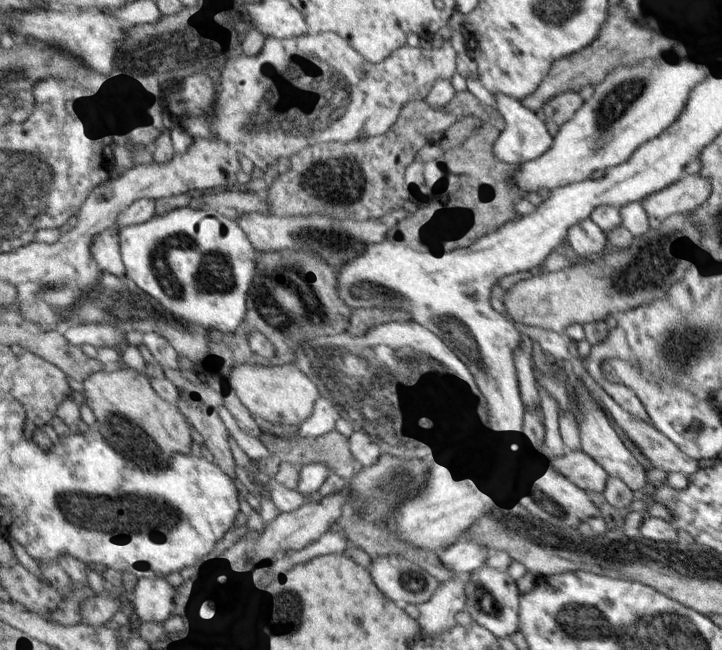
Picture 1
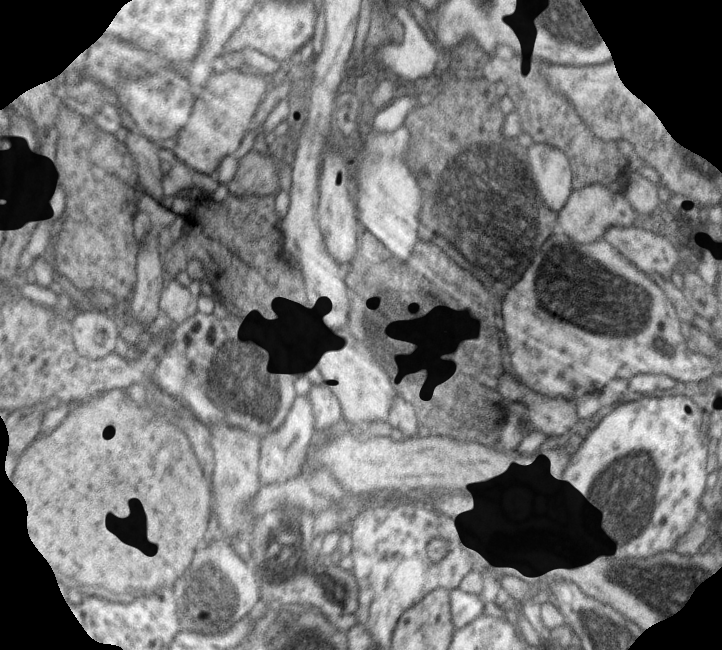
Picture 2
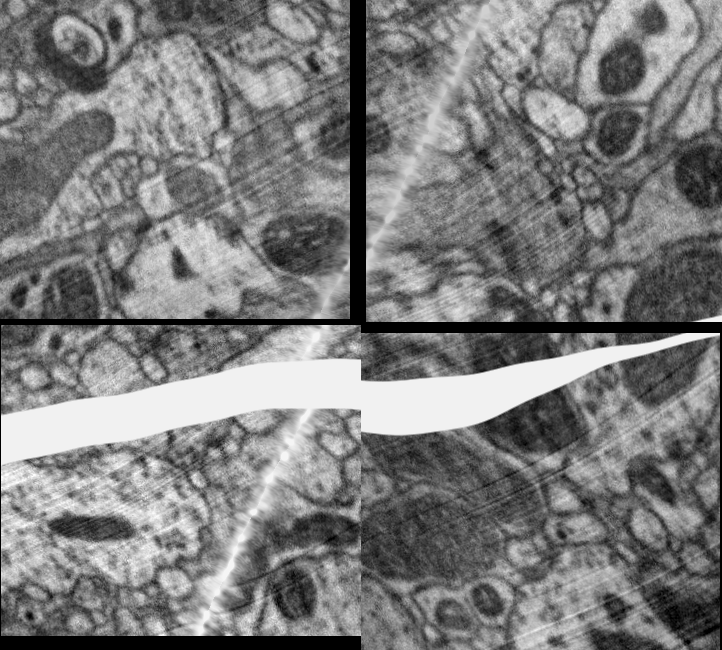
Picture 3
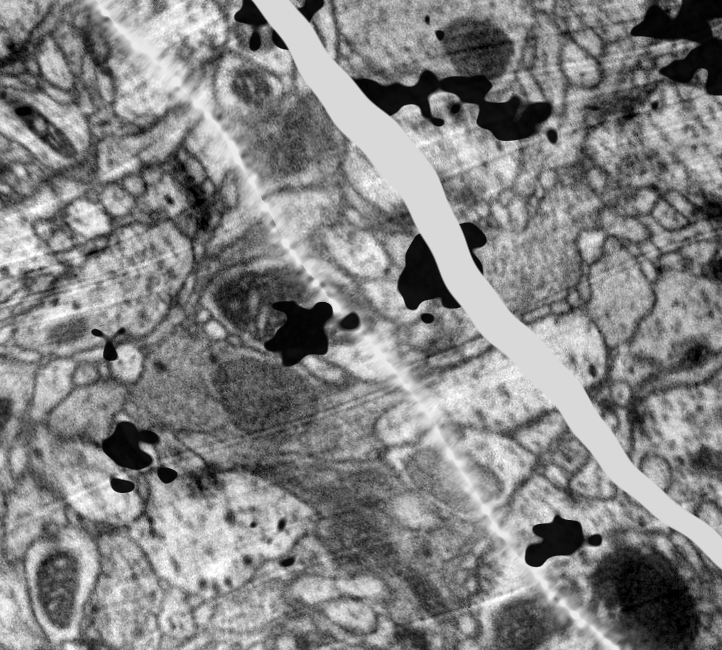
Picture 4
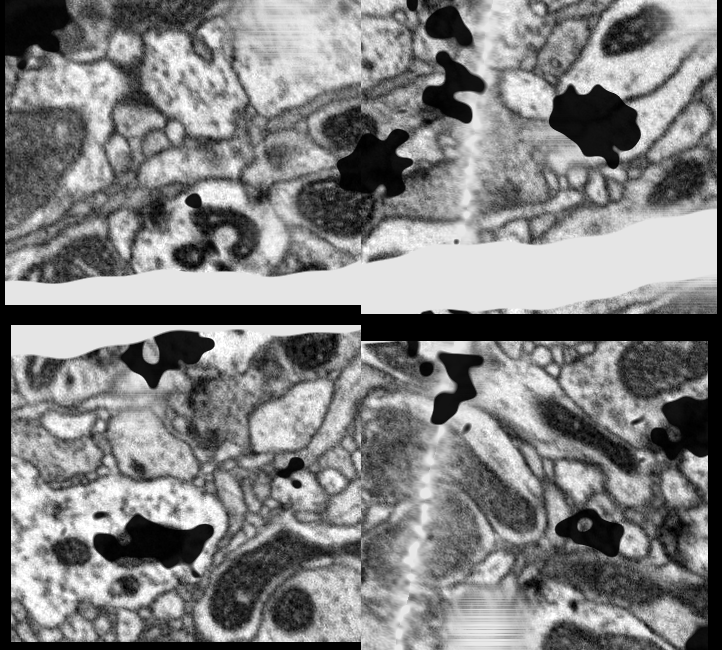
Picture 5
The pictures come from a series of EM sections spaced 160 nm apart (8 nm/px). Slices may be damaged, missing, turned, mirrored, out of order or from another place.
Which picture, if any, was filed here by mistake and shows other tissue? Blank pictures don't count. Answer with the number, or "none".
none

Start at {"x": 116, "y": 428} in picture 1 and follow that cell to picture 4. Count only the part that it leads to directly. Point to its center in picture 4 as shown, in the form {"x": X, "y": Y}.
{"x": 615, "y": 296}

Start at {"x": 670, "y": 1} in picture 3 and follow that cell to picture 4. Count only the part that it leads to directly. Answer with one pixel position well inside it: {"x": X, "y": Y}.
{"x": 60, "y": 575}

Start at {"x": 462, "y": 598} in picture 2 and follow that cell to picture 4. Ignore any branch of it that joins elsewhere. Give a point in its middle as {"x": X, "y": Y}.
{"x": 115, "y": 199}

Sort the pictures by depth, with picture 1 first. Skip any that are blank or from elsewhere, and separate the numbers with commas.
1, 5, 3, 4, 2

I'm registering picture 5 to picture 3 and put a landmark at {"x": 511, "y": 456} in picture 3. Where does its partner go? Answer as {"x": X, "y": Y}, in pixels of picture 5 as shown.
{"x": 498, "y": 447}

